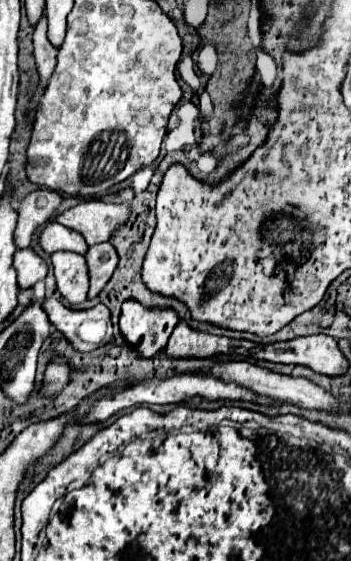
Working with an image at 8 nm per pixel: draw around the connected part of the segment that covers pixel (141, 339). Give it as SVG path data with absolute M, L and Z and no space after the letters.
M126 300L120 314L120 334L142 358L154 358L168 344L178 324L174 310L148 310L134 300Z

